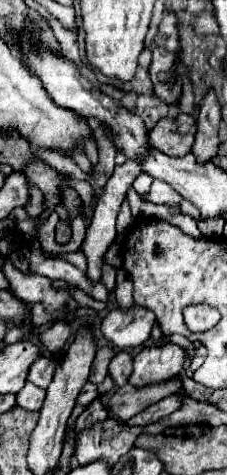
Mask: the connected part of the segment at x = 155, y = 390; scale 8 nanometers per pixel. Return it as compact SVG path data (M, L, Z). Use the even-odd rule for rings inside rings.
M177 378L171 380L171 382L163 382L163 384L147 386L147 388L139 388L139 390L125 384L111 396L107 408L113 412L113 416L117 420L125 422L131 416L139 414L141 410L145 410L147 406L159 402L161 398L165 398L169 394L175 394L179 388L181 388L181 382Z

